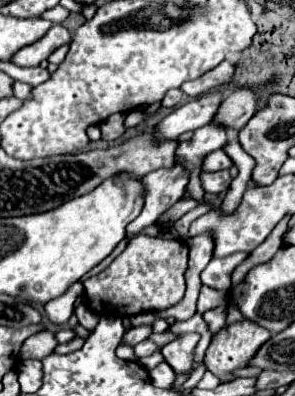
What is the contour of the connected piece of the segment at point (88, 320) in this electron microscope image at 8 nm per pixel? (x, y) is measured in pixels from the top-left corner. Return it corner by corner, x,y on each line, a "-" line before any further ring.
85,303
75,309
75,315
77,315
77,319
79,319
79,325
83,325
83,327
89,329
89,331
91,331
91,329
97,325
97,321
99,321
99,317
97,317

